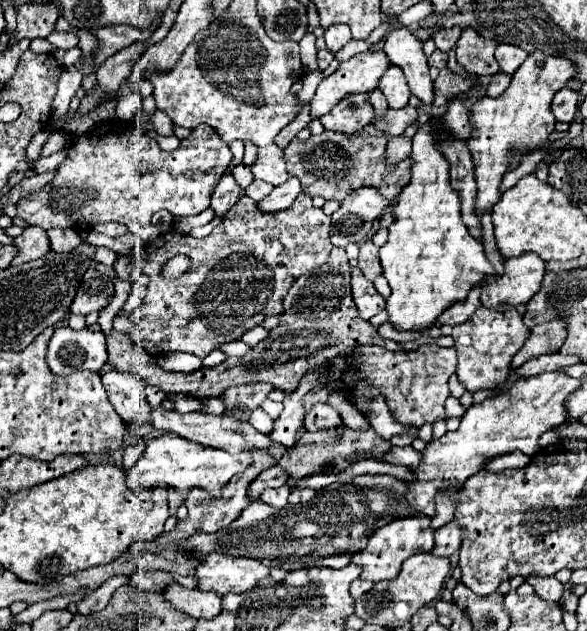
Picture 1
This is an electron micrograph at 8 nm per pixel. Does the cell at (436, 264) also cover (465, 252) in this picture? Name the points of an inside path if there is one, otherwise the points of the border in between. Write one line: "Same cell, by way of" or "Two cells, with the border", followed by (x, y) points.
Same cell, by way of (454, 253)

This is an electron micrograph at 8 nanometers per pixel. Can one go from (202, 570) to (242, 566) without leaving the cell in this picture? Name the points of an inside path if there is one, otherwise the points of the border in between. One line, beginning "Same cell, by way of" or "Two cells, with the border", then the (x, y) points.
Same cell, by way of (224, 571)

